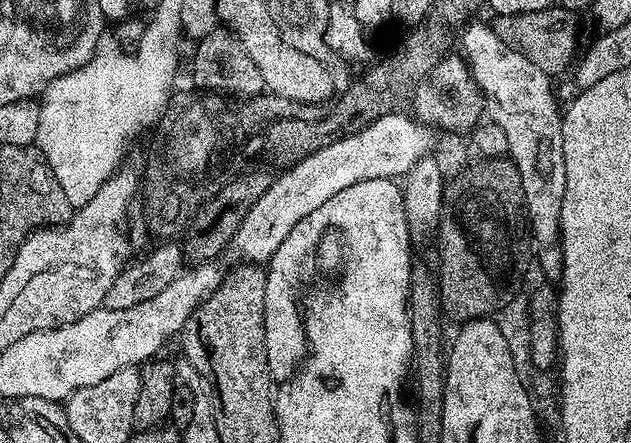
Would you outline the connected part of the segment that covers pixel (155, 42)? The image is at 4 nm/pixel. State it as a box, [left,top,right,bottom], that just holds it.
[35,16,182,210]

